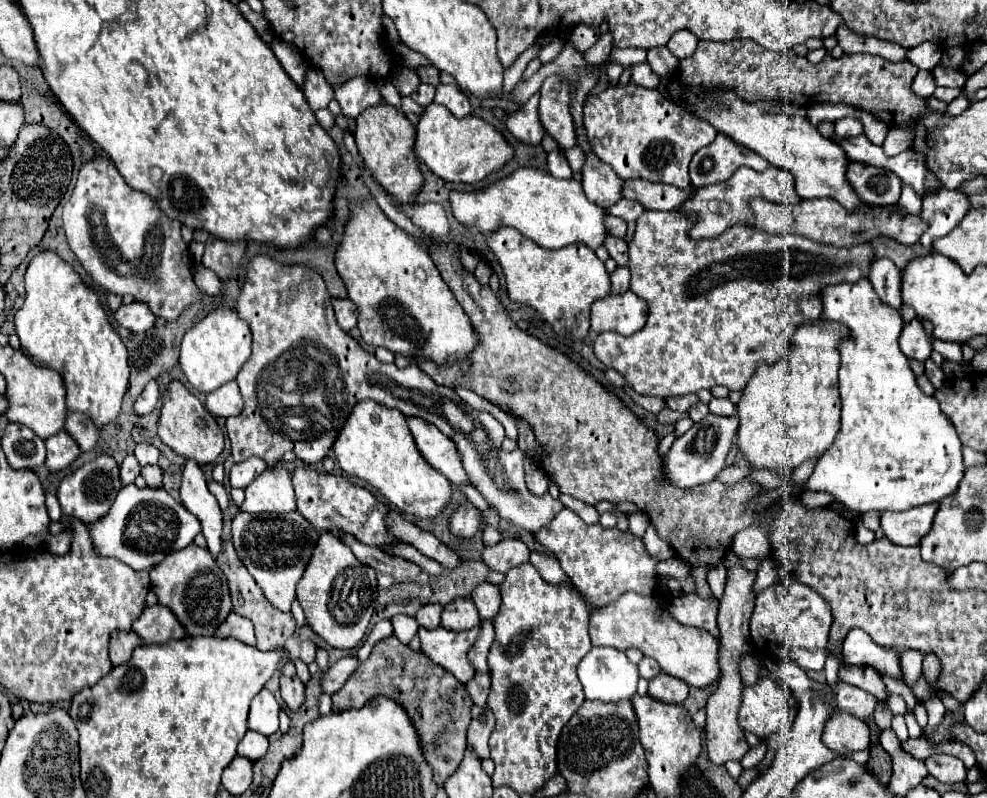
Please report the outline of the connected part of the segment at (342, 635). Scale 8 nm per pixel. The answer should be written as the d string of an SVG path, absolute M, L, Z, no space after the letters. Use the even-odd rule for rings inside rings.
M323 532L303 578L297 584L297 600L305 612L307 624L329 646L351 650L357 648L369 626L377 598L377 580L371 566L361 564L353 552L329 532Z

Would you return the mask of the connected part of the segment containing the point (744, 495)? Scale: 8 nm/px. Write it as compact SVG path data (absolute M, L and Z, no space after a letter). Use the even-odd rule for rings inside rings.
M453 242L433 246L429 252L441 270L443 280L449 284L455 298L467 312L471 324L475 326L475 332L479 334L481 344L479 344L477 352L471 354L471 366L465 364L465 366L449 368L449 366L433 366L433 362L425 362L425 364L417 362L417 360L413 360L413 362L425 374L429 374L433 380L437 380L437 384L451 386L451 388L457 388L457 386L469 388L475 394L491 400L495 406L509 408L515 416L529 422L531 428L535 430L537 440L543 446L547 446L547 450L549 450L549 464L543 462L543 468L553 474L553 478L559 484L563 494L569 494L587 504L597 504L601 500L637 504L651 516L651 522L657 528L659 536L665 538L673 546L675 554L679 558L683 558L689 566L695 566L697 562L707 564L707 566L719 564L721 558L725 556L725 550L729 550L729 546L731 546L733 534L755 524L765 514L765 512L751 512L751 514L741 512L743 502L747 502L751 496L761 492L759 486L753 486L749 482L725 486L725 484L713 480L713 482L695 486L693 490L677 490L675 488L675 490L661 490L661 494L657 494L651 484L653 478L657 478L657 474L661 474L661 458L657 456L655 432L649 430L645 424L641 424L635 418L635 414L627 406L623 406L621 400L617 400L599 382L595 382L591 376L587 376L575 362L571 362L561 352L549 348L541 340L519 330L515 326L515 322L509 318L509 314L505 312L505 308L501 306L501 302L497 300L497 296L491 292L491 288L489 286L483 288L475 280L473 274L469 274L461 268Z

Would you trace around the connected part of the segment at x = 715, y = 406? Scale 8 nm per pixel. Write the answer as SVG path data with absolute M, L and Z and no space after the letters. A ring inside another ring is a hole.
M713 398L709 402L709 410L711 410L711 414L717 414L717 416L733 416L735 414L735 404L729 398L725 398L725 400Z

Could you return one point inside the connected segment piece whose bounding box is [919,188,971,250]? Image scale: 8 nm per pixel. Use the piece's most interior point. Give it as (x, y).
(942, 212)

